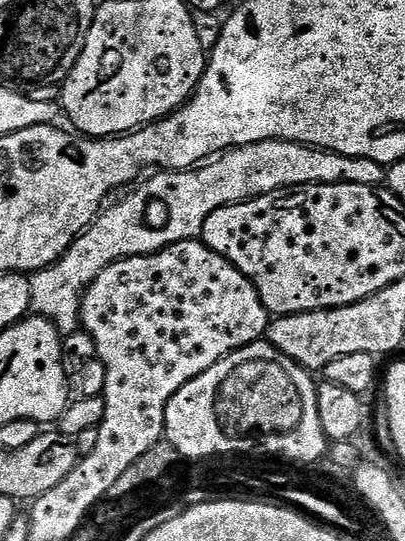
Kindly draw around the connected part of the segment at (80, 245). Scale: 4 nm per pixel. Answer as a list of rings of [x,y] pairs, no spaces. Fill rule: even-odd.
[[[266,140],[230,148],[210,162],[188,168],[185,172],[156,171],[124,191],[120,195],[124,196],[116,204],[108,203],[57,262],[39,272],[30,273],[31,312],[44,316],[59,331],[60,337],[68,336],[80,331],[79,311],[83,291],[91,285],[93,278],[97,278],[97,274],[101,274],[101,270],[105,270],[105,266],[113,266],[113,262],[121,258],[153,254],[177,242],[200,239],[205,218],[209,218],[213,210],[298,184],[342,182],[379,186],[384,180],[384,165],[377,162],[325,152],[321,148],[294,144],[288,140]]]

